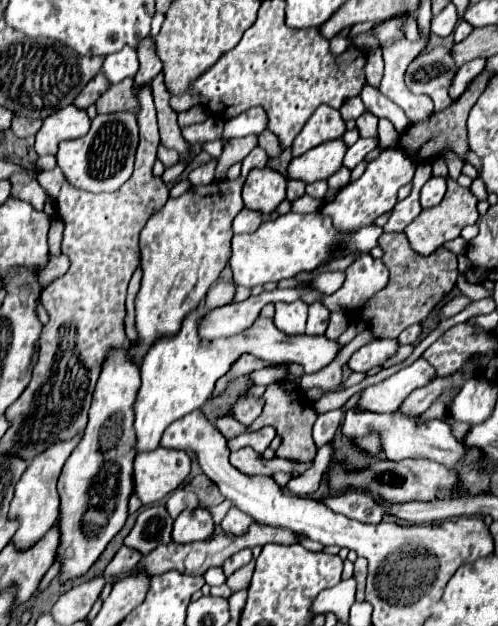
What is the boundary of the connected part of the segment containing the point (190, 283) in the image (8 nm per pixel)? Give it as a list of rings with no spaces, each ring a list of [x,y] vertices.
[[[259,146],[253,148],[251,154],[243,160],[243,168],[241,168],[239,178],[235,178],[235,180],[213,180],[207,186],[191,186],[179,198],[169,198],[165,202],[165,206],[159,212],[155,212],[149,218],[149,222],[145,224],[145,228],[141,230],[141,242],[139,244],[141,244],[143,280],[141,280],[141,290],[139,290],[137,300],[135,300],[135,310],[137,310],[135,326],[137,326],[141,344],[129,346],[131,354],[137,360],[141,360],[145,356],[145,352],[151,348],[151,344],[159,336],[173,336],[179,332],[181,322],[187,316],[187,312],[191,312],[199,306],[199,302],[205,298],[211,284],[217,280],[221,270],[227,266],[229,252],[231,252],[231,238],[233,238],[231,222],[243,210],[243,200],[241,200],[243,182],[253,168],[265,168],[267,158],[269,156],[263,148],[259,148]]]

